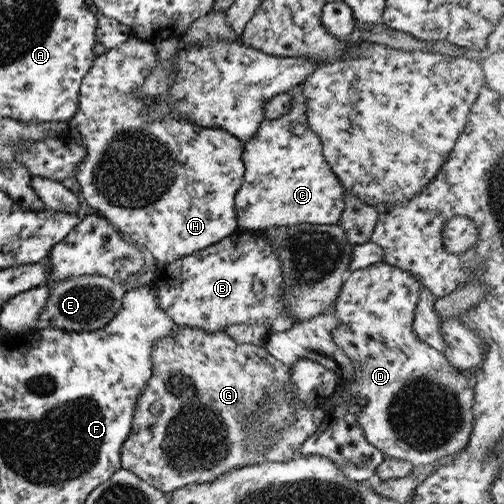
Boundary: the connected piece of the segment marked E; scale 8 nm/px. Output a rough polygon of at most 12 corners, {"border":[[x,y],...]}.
{"border":[[99,275],[54,284],[37,328],[89,332],[122,309],[127,288]]}

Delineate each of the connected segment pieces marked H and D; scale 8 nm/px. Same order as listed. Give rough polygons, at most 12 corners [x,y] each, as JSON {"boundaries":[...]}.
{"boundaries":[[[97,54],[68,121],[84,200],[171,264],[237,230],[245,142],[151,119],[159,61]],[[348,274],[332,338],[355,364],[325,410],[386,458],[455,456],[474,389],[418,339],[420,286]]]}

